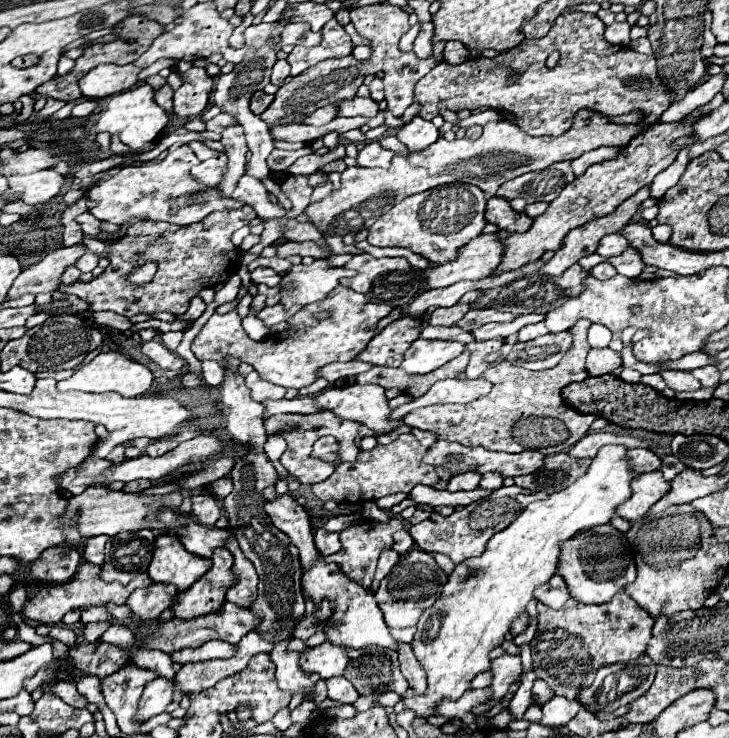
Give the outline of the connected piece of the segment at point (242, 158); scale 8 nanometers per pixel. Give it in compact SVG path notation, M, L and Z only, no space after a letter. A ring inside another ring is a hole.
M232 124L222 132L222 146L228 154L228 170L220 182L220 188L226 196L232 194L234 184L238 182L236 178L240 178L244 174L244 162L246 162L246 138L244 138L244 128L240 124Z

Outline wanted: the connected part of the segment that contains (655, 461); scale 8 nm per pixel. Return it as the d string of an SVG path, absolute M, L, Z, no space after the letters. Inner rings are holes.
M636 448L636 450L628 450L628 464L632 464L632 470L636 474L644 474L644 472L658 470L660 468L660 458L652 450Z

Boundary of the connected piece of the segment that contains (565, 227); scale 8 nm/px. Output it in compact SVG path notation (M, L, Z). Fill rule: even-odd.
M684 118L680 122L652 124L648 130L644 130L636 138L632 138L632 142L626 148L622 148L616 158L600 162L600 164L592 164L584 176L578 176L574 182L570 182L562 190L562 194L554 202L550 202L548 210L542 216L534 218L534 224L528 232L524 232L524 234L498 232L502 236L502 242L506 244L506 254L504 254L500 268L494 272L494 276L514 270L514 268L520 268L530 262L536 262L546 250L556 252L560 246L564 246L564 238L572 228L580 228L580 226L588 224L588 220L612 214L620 202L630 198L640 188L648 186L658 172L666 170L676 160L678 150L672 150L672 144L680 136L690 136L692 124L696 120L698 118L692 118L692 120Z

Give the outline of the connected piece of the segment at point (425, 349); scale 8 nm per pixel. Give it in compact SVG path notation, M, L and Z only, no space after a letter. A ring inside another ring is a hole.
M418 338L404 354L402 368L410 374L428 374L464 352L464 344Z

